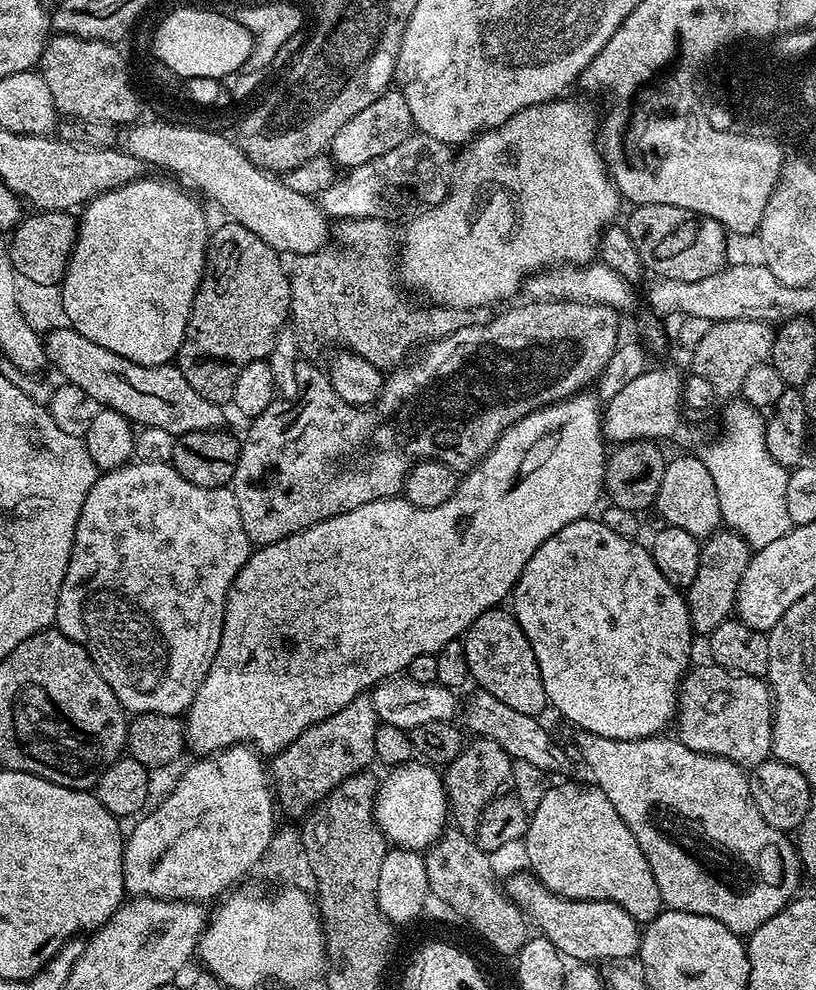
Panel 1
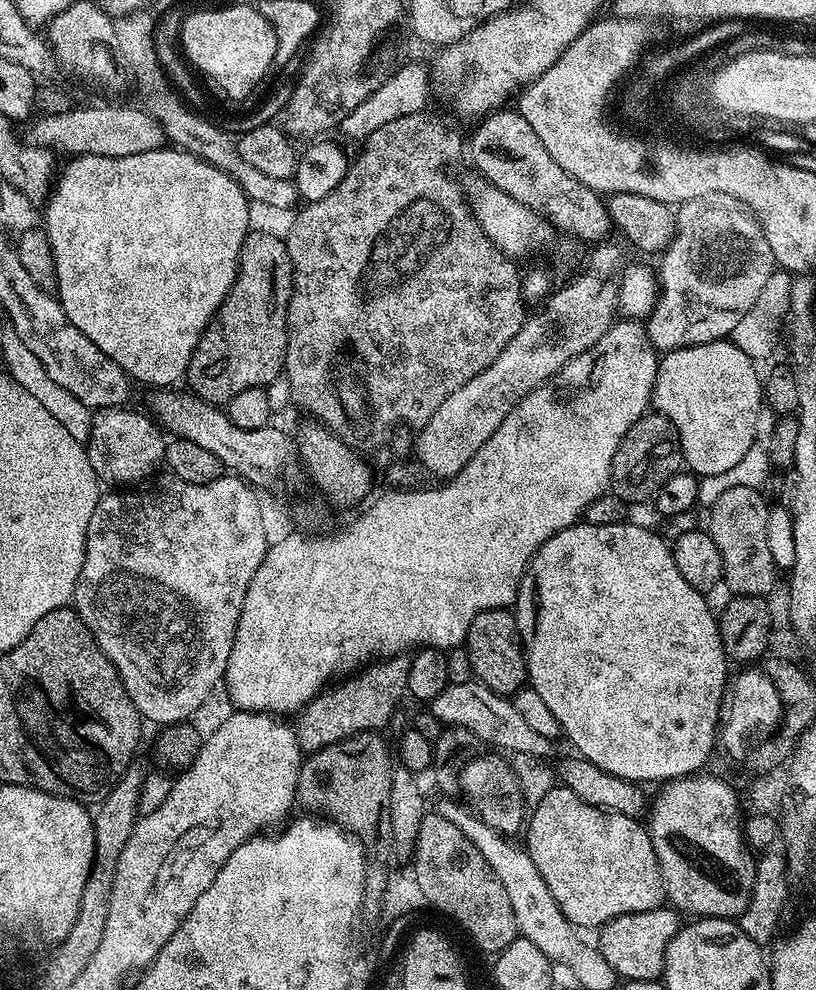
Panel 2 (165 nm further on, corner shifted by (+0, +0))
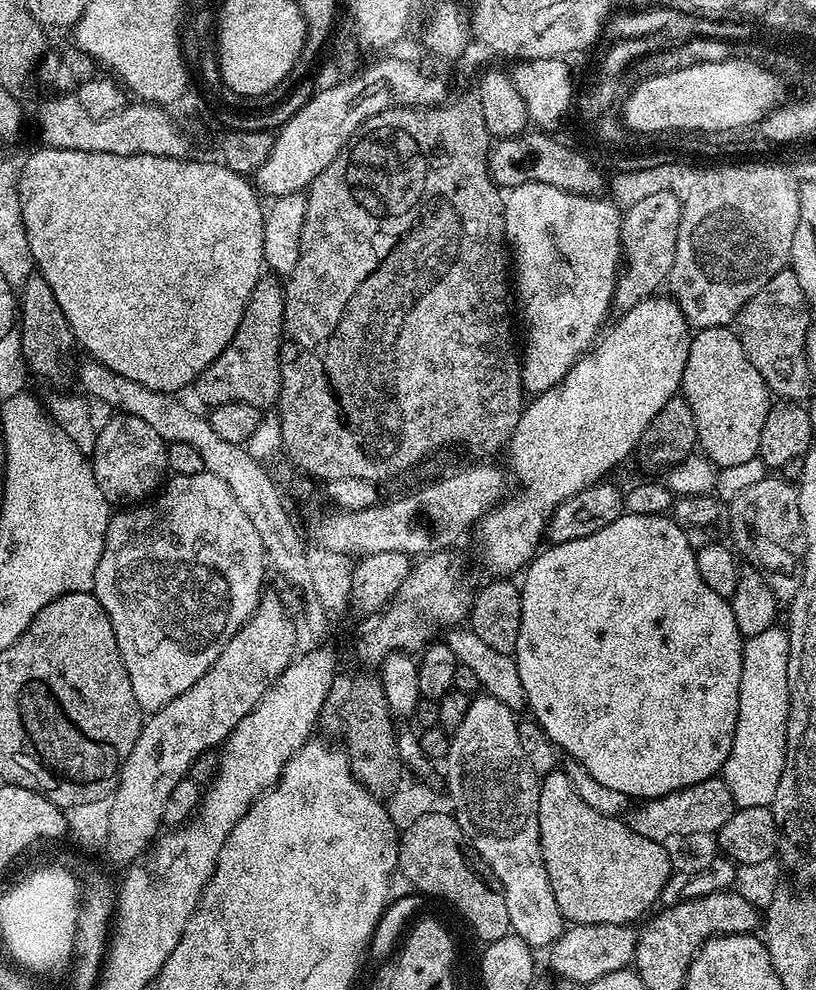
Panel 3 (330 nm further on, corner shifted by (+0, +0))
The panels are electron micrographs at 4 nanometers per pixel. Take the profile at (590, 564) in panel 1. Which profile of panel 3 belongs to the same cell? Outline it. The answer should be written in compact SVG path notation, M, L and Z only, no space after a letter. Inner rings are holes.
M625 514L610 522L610 526L602 526L602 530L586 534L586 538L574 538L574 542L561 544L549 543L547 547L532 557L523 573L524 584L519 585L520 629L514 659L518 678L522 678L527 711L532 711L531 719L539 724L561 753L569 752L568 756L585 767L602 786L621 791L629 798L637 796L635 799L640 802L713 779L724 767L735 734L745 637L740 635L738 622L734 622L731 603L714 594L714 590L702 582L702 574L698 574L696 548L687 531L668 514Z

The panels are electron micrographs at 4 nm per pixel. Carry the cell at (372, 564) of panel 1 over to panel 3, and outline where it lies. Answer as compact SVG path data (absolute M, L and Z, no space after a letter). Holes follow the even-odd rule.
M664 294L650 296L619 319L612 329L609 327L599 337L595 347L576 361L560 384L533 395L524 405L518 426L514 426L506 445L507 467L512 467L520 475L520 496L509 495L478 522L480 560L492 571L493 577L508 578L513 575L511 572L519 573L541 547L540 539L545 539L548 520L557 506L591 484L601 483L611 468L622 463L627 456L629 459L635 453L636 443L642 438L646 426L650 426L662 406L680 392L692 336L690 325L676 301Z

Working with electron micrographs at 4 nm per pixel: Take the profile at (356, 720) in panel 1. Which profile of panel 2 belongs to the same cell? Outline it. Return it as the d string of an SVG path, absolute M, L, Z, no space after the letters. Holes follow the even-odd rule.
M404 654L381 658L361 667L358 674L336 682L341 684L333 683L325 687L295 717L294 727L301 749L305 753L316 752L359 732L384 730L392 720L396 703L405 699L408 690L408 661L409 657Z

